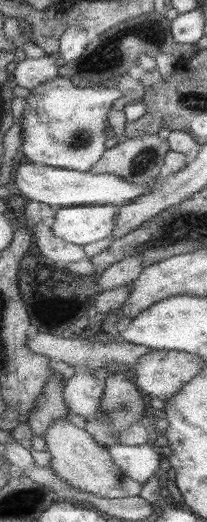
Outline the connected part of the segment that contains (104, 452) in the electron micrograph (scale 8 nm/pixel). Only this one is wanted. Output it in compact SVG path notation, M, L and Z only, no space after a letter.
M58 419L47 432L45 439L48 451L53 457L50 463L51 469L78 490L110 499L138 497L143 492L144 484L124 472L112 457L110 449L100 445L96 437L86 428L81 429L68 419Z

